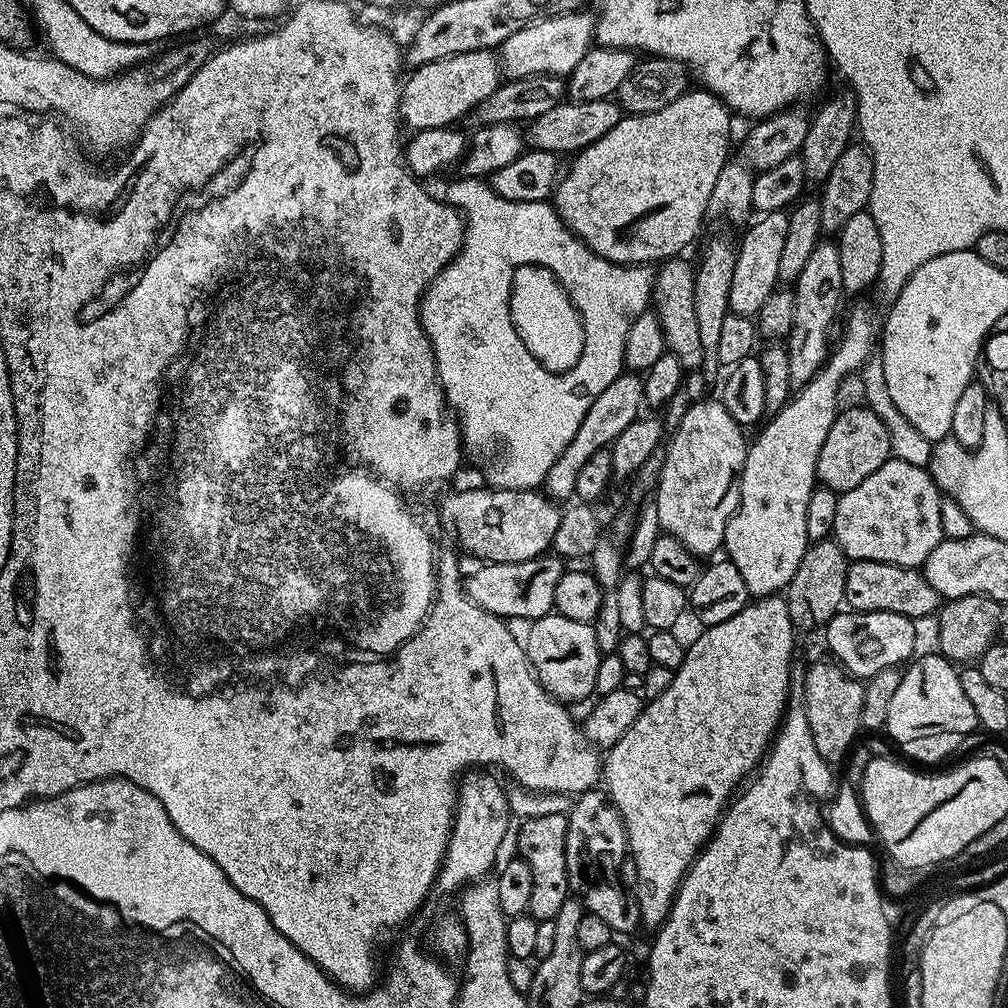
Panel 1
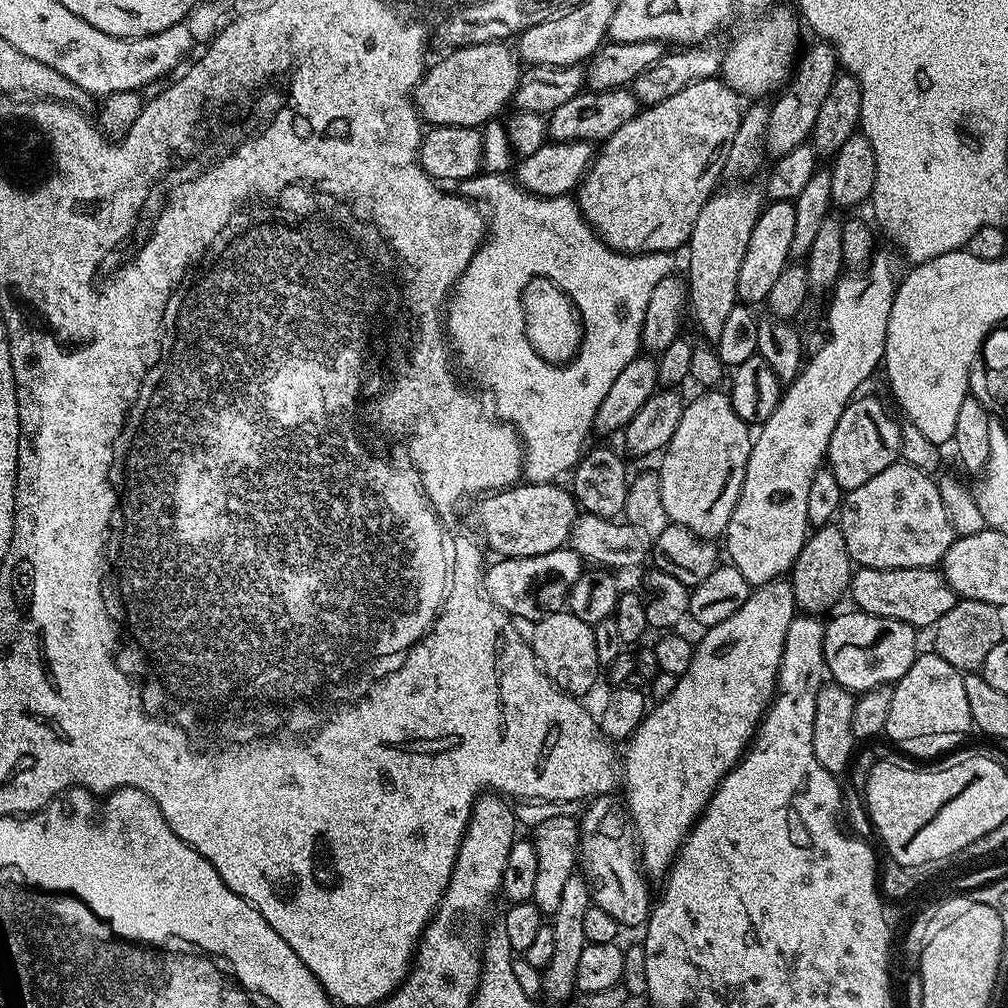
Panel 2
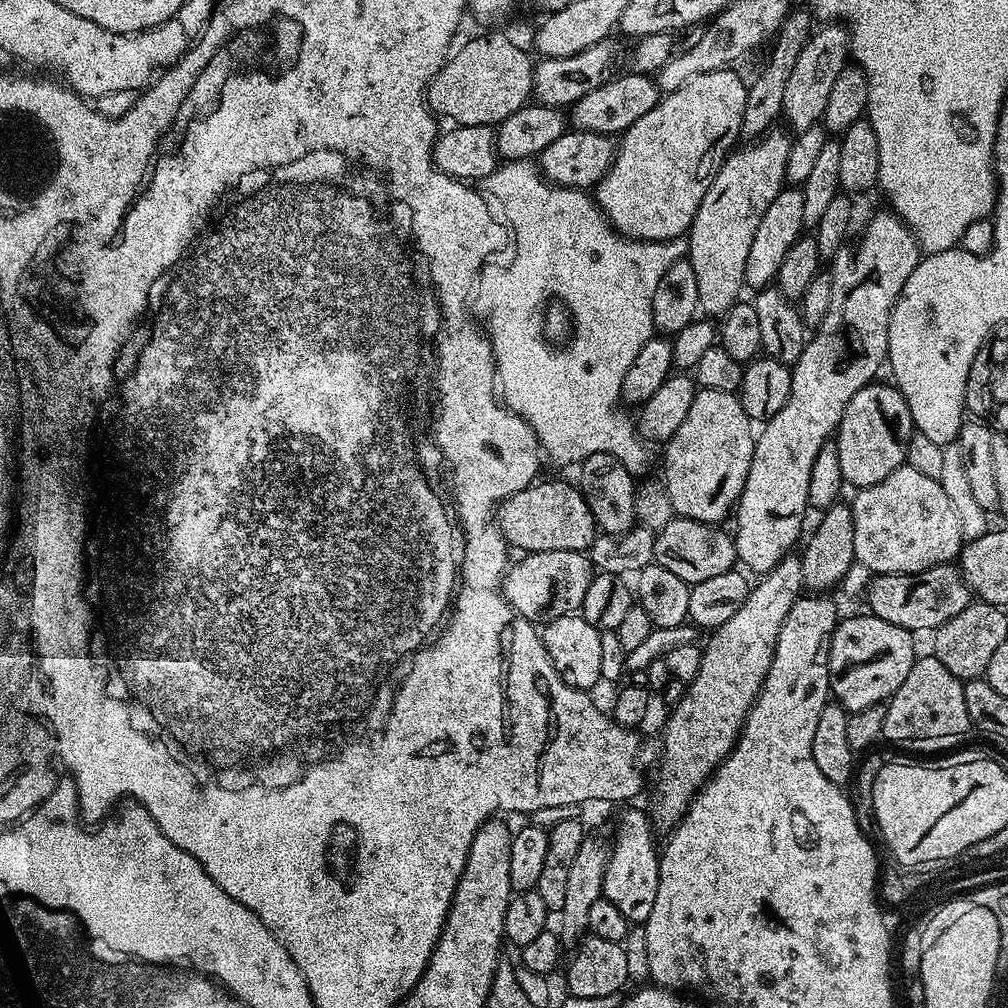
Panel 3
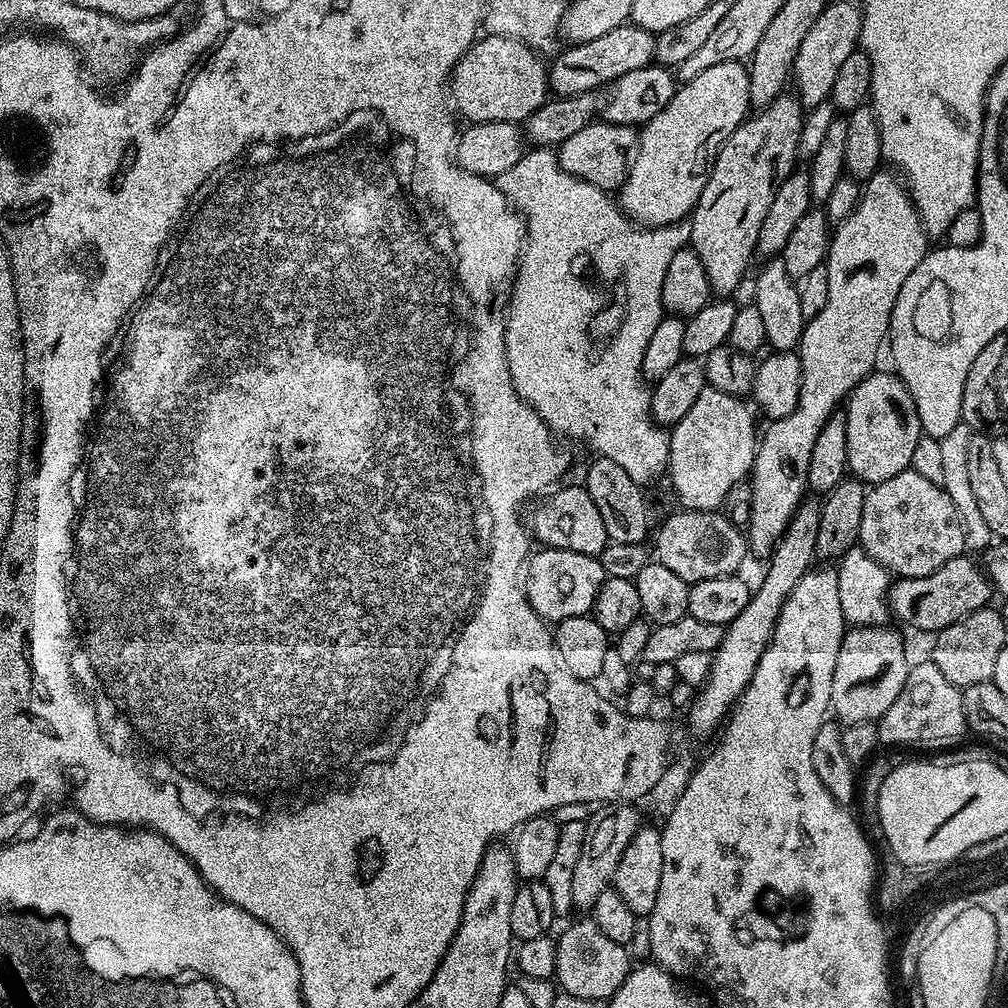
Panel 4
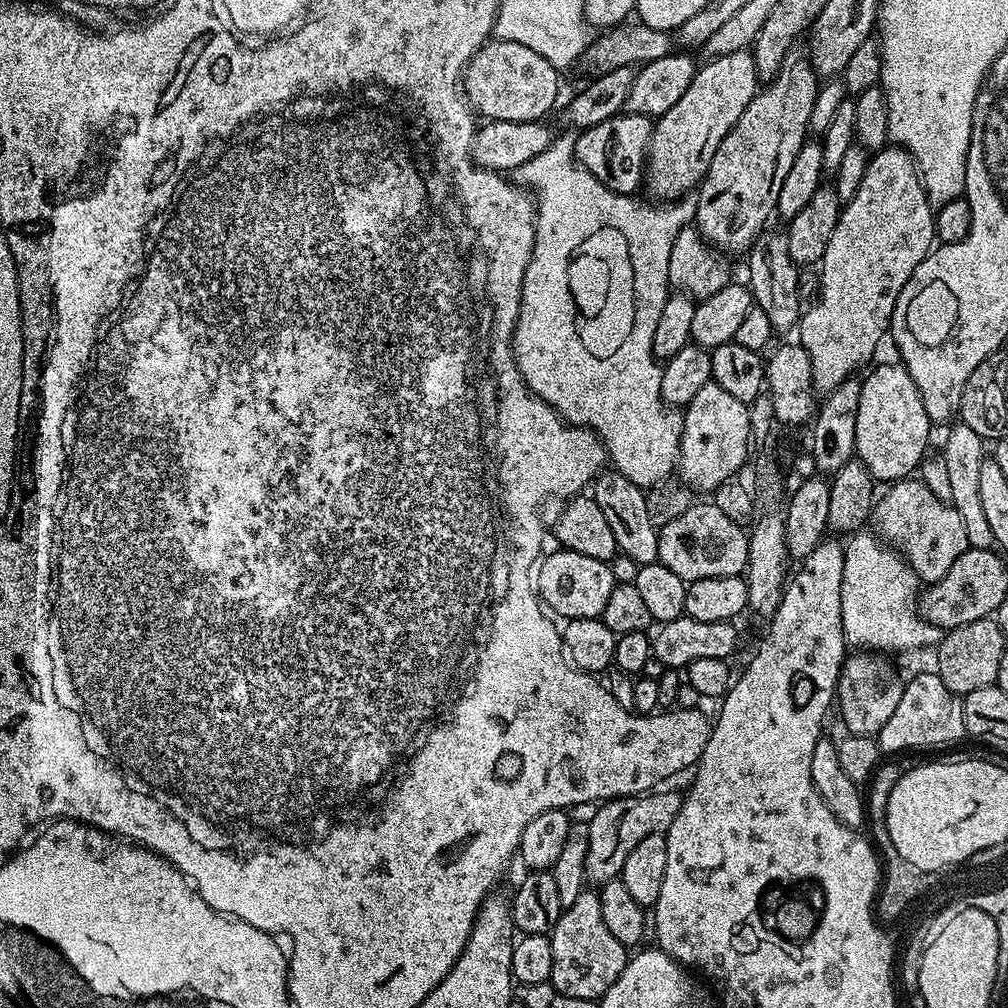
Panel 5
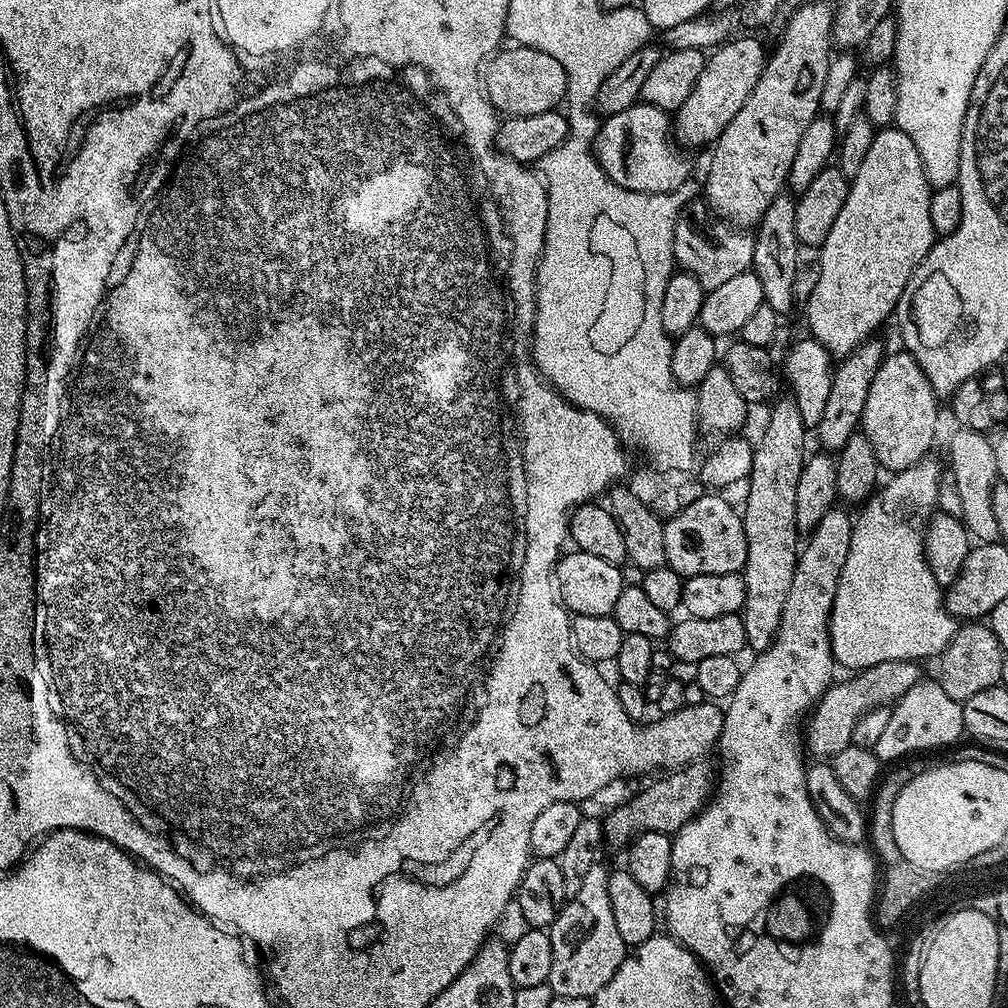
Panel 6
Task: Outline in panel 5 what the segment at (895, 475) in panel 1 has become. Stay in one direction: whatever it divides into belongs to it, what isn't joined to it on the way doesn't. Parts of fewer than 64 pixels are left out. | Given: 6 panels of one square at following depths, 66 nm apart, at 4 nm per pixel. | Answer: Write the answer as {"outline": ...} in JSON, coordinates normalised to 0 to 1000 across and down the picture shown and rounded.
{"outline":[[[912,474],[890,476],[872,489],[865,505],[864,519],[874,537],[888,544],[900,556],[910,575],[918,580],[938,573],[942,562],[961,544],[957,519],[946,500],[928,492]]]}

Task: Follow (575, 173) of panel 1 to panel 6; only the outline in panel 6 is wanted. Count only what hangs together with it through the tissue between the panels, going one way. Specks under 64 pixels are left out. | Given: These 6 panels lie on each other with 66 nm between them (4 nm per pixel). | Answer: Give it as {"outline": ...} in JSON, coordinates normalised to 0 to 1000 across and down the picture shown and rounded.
{"outline":[[[731,35],[729,38],[713,45],[701,57],[692,81],[688,81],[688,89],[685,89],[685,97],[681,97],[681,101],[677,101],[677,105],[669,112],[669,135],[672,140],[677,139],[681,143],[705,144],[714,136],[716,129],[720,129],[724,117],[728,117],[728,113],[732,113],[732,109],[736,109],[736,101],[740,101],[740,97],[744,97],[744,89],[748,89],[748,85],[758,68],[760,59],[760,48],[758,52],[757,46],[746,36],[749,35]]]}

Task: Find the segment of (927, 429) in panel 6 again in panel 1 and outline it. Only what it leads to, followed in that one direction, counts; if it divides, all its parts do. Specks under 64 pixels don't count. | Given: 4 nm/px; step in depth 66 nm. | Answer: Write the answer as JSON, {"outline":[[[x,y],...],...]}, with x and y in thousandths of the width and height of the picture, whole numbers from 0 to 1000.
{"outline":[[[859,403],[841,405],[832,410],[823,423],[823,431],[819,431],[819,438],[815,442],[815,450],[812,450],[810,475],[814,481],[829,489],[847,486],[851,478],[863,474],[875,458],[883,455],[885,443],[883,435],[879,431],[879,423],[875,423],[875,415],[867,411]]]}

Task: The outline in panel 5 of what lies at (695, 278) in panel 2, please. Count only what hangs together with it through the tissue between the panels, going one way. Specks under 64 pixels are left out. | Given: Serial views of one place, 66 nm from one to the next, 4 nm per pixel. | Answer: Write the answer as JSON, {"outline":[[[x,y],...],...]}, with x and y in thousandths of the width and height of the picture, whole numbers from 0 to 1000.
{"outline":[[[787,50],[780,54],[776,69],[766,79],[761,80],[751,90],[750,95],[736,109],[736,117],[728,121],[724,133],[716,137],[697,179],[692,184],[692,204],[690,205],[689,225],[707,246],[718,252],[741,251],[750,235],[763,225],[762,217],[767,217],[772,200],[772,188],[784,170],[784,164],[792,149],[803,138],[804,109],[808,109],[808,97],[813,88],[814,80],[806,68],[806,61],[797,51]]]}

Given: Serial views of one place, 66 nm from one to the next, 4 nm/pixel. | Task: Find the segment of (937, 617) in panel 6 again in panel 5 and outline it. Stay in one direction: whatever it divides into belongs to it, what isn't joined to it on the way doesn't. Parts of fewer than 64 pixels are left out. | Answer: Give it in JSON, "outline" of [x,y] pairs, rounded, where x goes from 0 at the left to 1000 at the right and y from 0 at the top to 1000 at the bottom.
{"outline":[[[854,526],[848,529],[847,536],[849,536],[849,548],[842,547],[839,552],[839,559],[837,561],[837,580],[835,581],[835,621],[837,622],[837,634],[842,640],[846,639],[846,644],[853,645],[858,641],[863,640],[864,644],[871,649],[886,649],[885,647],[901,647],[904,643],[921,643],[931,640],[934,636],[934,624],[928,623],[921,618],[911,606],[911,588],[914,586],[914,576],[910,575],[909,569],[900,556],[889,547],[888,544],[878,542],[873,533],[865,526]]]}

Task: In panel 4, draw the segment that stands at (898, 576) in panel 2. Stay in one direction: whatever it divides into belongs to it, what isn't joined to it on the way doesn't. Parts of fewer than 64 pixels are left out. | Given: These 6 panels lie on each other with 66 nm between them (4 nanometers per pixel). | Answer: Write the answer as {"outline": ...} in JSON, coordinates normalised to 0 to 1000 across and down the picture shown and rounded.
{"outline":[[[953,550],[942,554],[942,558],[927,565],[927,569],[919,569],[915,573],[898,571],[890,574],[883,583],[884,610],[913,627],[930,629],[937,622],[966,609],[971,603],[981,602],[983,595],[980,594],[986,591],[984,577],[975,563],[969,557],[967,560],[963,554],[963,551]]]}

